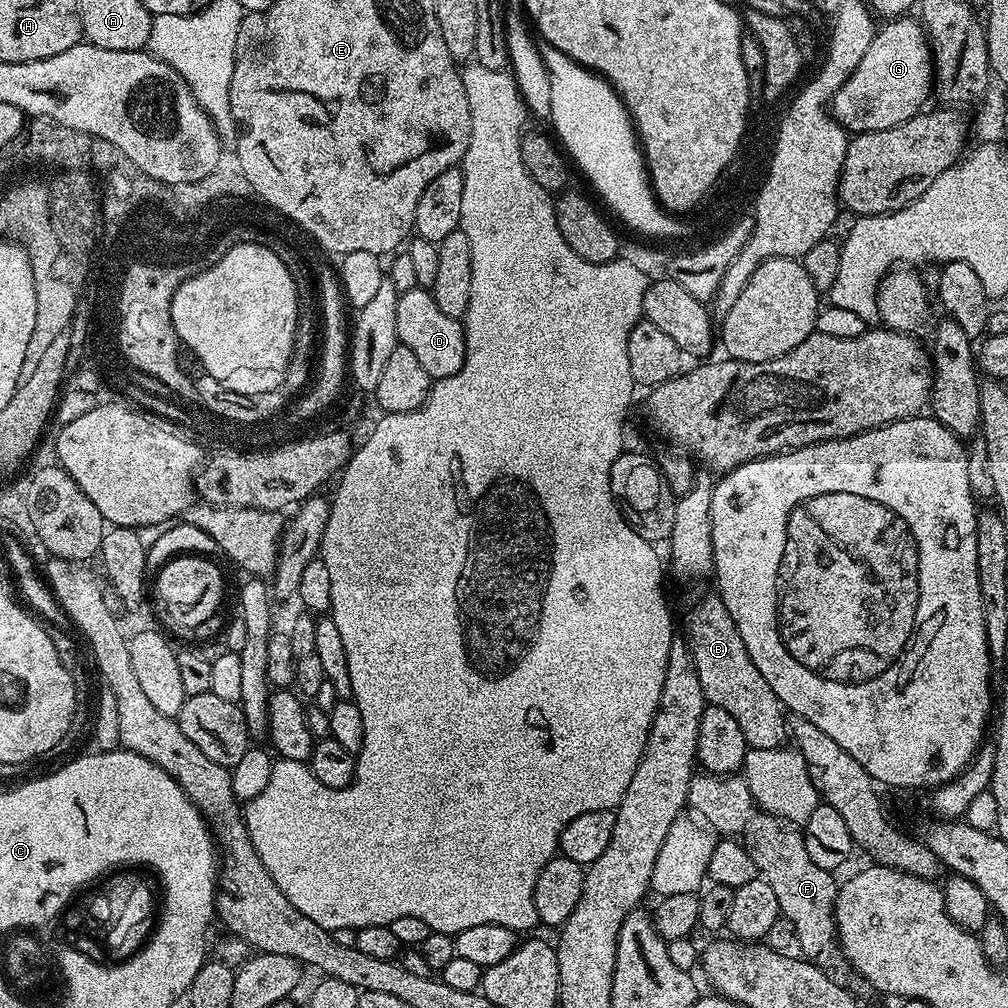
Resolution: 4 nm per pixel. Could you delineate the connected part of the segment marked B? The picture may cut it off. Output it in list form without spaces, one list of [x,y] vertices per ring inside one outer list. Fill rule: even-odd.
[[[719,594],[702,597],[689,610],[686,636],[705,701],[726,710],[726,714],[738,722],[749,748],[774,750],[785,747],[790,733],[784,703],[774,690],[770,690],[770,682],[762,678],[762,670],[754,666],[754,658],[750,658],[750,650],[746,650],[746,642],[742,642],[742,634],[738,634],[738,626],[734,618],[730,618],[730,610],[726,610]]]

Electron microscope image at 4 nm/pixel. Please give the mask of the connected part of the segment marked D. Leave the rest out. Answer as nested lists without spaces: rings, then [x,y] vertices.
[[[416,287],[409,292],[400,293],[396,339],[418,357],[419,364],[433,381],[450,378],[458,374],[458,370],[462,370],[462,362],[466,358],[464,325],[457,317],[442,314],[442,310],[438,310],[438,302],[434,302],[431,291]]]

